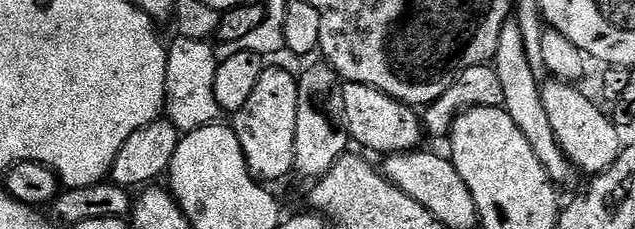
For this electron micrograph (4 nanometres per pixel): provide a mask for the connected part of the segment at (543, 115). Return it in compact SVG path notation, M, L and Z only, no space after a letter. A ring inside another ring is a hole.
M505 22L499 34L499 46L494 54L491 66L497 71L499 86L503 86L505 111L515 118L515 126L527 134L527 142L531 142L531 150L535 150L535 158L543 162L543 170L552 178L554 185L562 186L575 176L573 163L563 154L555 134L551 130L551 122L547 118L547 110L543 108L543 98L539 87L539 78L531 70L527 62L527 52L523 42L523 34L515 22Z

